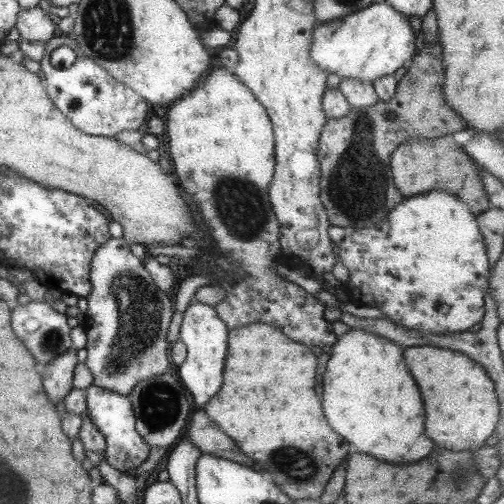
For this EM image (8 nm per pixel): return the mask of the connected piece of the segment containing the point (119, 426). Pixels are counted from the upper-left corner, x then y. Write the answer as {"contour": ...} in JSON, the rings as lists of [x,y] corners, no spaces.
{"contour":[[[87,386],[85,388],[86,411],[88,418],[96,427],[96,430],[103,435],[107,451],[104,460],[115,470],[124,472],[129,469],[136,469],[148,457],[150,446],[141,439],[141,435],[134,430],[134,413],[131,404],[126,396],[116,394],[100,386]]]}

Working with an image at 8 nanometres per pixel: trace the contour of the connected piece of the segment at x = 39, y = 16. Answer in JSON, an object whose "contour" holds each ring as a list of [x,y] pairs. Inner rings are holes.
{"contour":[[[39,7],[20,11],[19,16],[16,18],[15,28],[21,39],[39,41],[43,42],[43,44],[55,32],[55,24],[49,19],[49,15]]]}

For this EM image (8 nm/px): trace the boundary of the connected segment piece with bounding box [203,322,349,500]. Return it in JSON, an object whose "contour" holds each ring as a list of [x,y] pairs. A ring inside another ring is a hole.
{"contour":[[[247,324],[227,332],[223,386],[203,412],[227,434],[247,459],[263,466],[291,500],[319,499],[336,468],[349,456],[349,444],[329,430],[315,398],[317,357],[269,324]]]}

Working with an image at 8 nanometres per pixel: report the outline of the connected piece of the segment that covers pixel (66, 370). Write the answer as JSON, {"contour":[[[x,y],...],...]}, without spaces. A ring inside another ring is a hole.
{"contour":[[[71,348],[41,366],[41,374],[45,374],[45,396],[54,405],[63,401],[72,388],[73,370],[77,364],[75,353],[76,350]]]}

